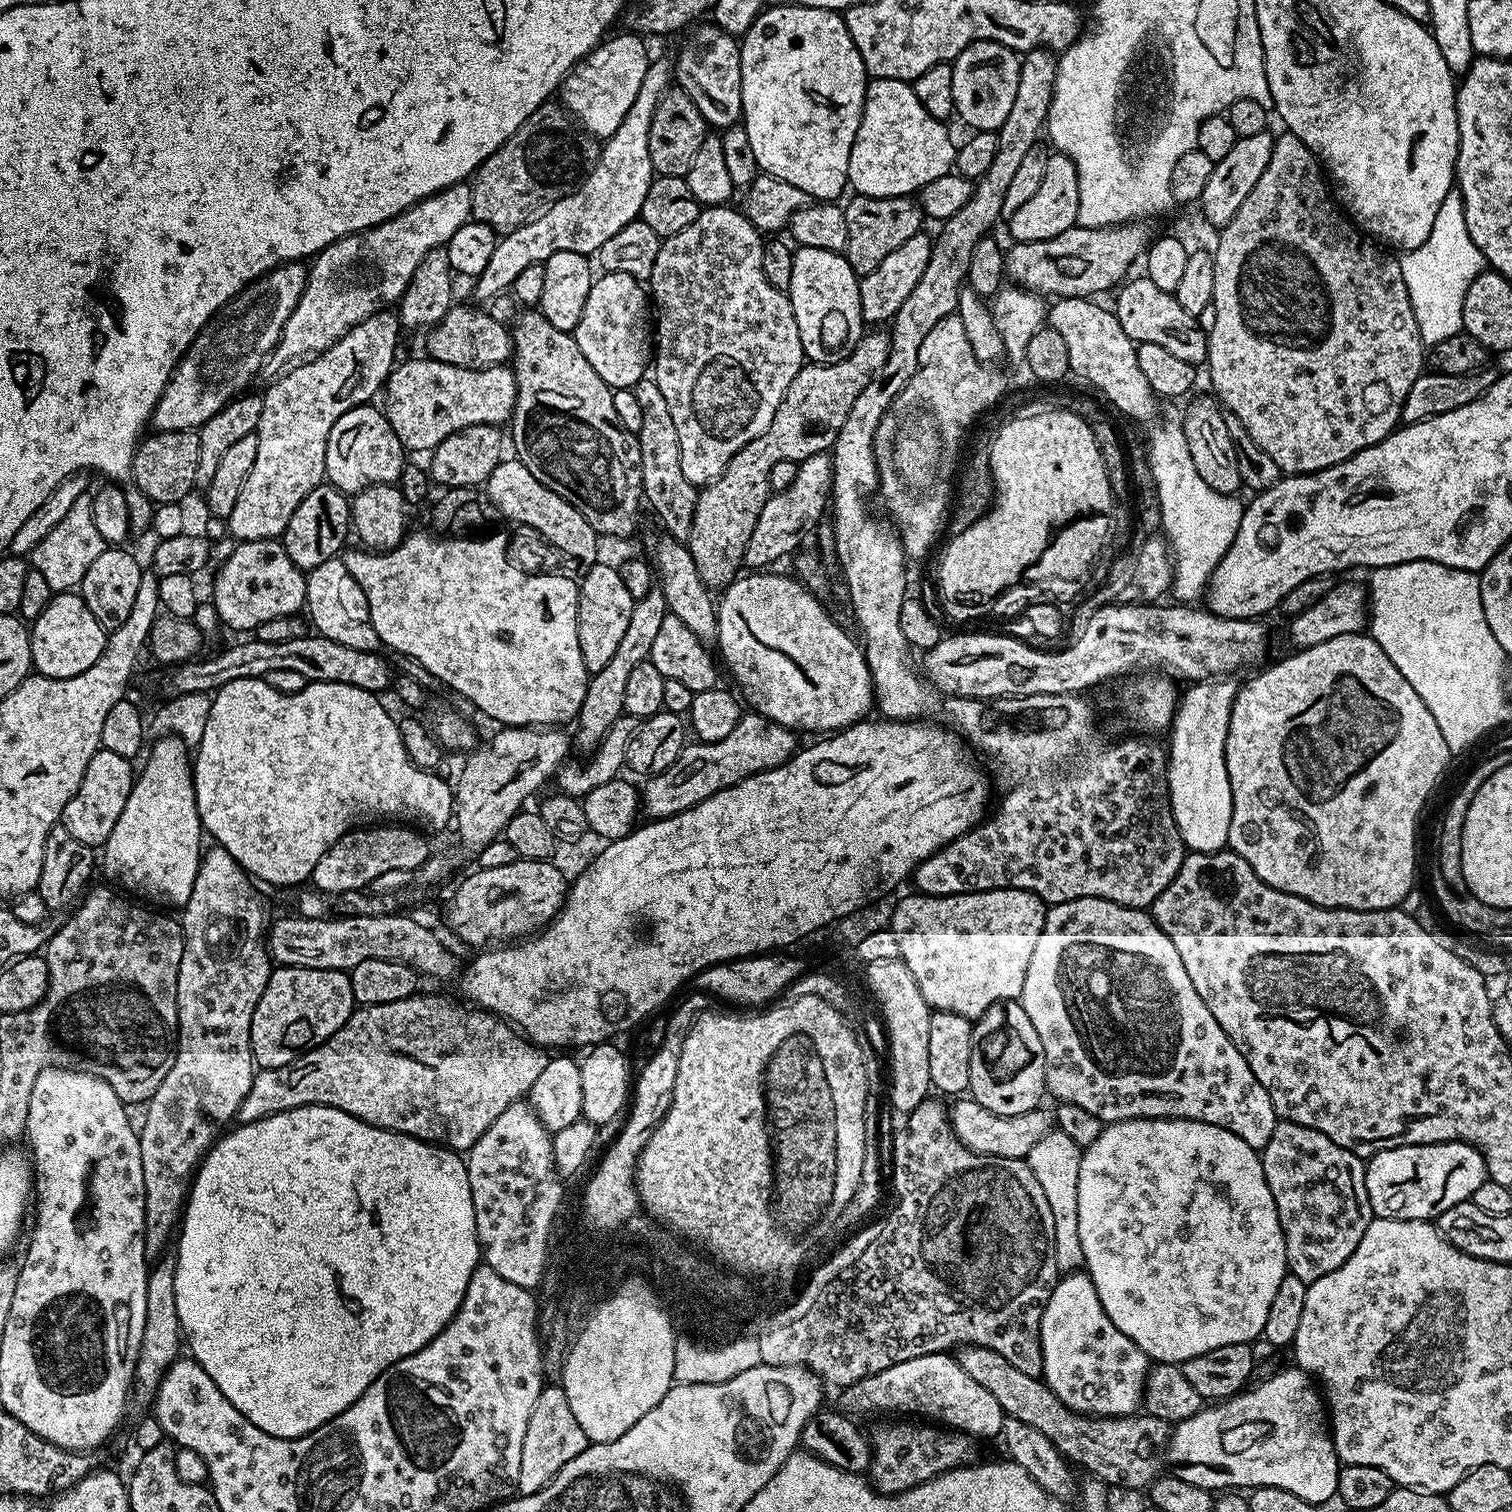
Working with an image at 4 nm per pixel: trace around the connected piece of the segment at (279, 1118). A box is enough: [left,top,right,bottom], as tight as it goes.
[174,1104,482,1440]

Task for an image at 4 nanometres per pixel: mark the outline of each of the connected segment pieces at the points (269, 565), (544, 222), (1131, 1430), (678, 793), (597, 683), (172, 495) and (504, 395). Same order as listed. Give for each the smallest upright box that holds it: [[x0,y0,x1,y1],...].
[[210,539,305,634],[474,59,673,300],[955,1344,1170,1490],[643,711,798,820],[574,586,670,754],[131,430,200,505],[382,359,516,453]]

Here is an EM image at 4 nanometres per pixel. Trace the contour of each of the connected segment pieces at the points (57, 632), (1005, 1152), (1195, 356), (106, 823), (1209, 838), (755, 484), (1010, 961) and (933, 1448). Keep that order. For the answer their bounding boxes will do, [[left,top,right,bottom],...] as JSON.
[[30,590,106,680],[950,1098,1054,1159],[1114,274,1208,365],[62,747,134,846],[1166,678,1238,852],[686,330,890,590],[890,888,1046,1021],[866,1424,977,1494]]

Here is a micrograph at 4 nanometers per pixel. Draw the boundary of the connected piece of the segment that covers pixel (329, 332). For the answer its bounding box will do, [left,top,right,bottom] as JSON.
[263,183,472,378]

